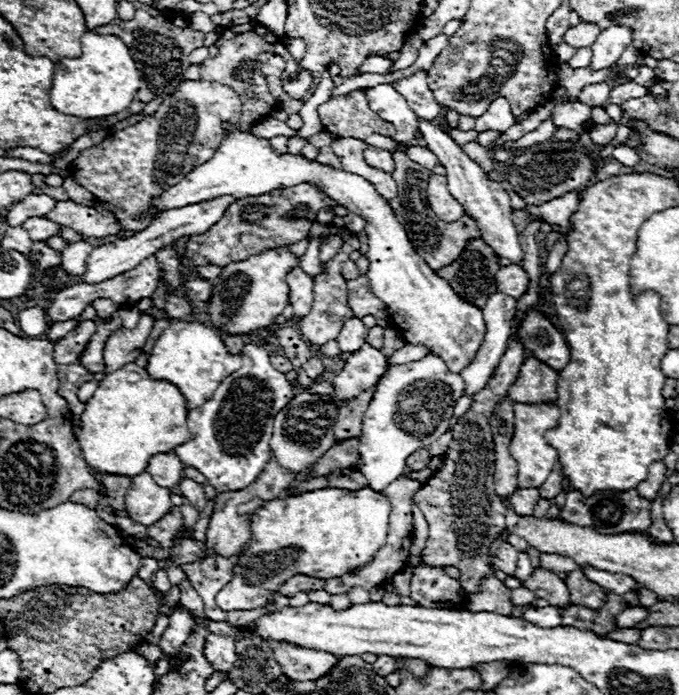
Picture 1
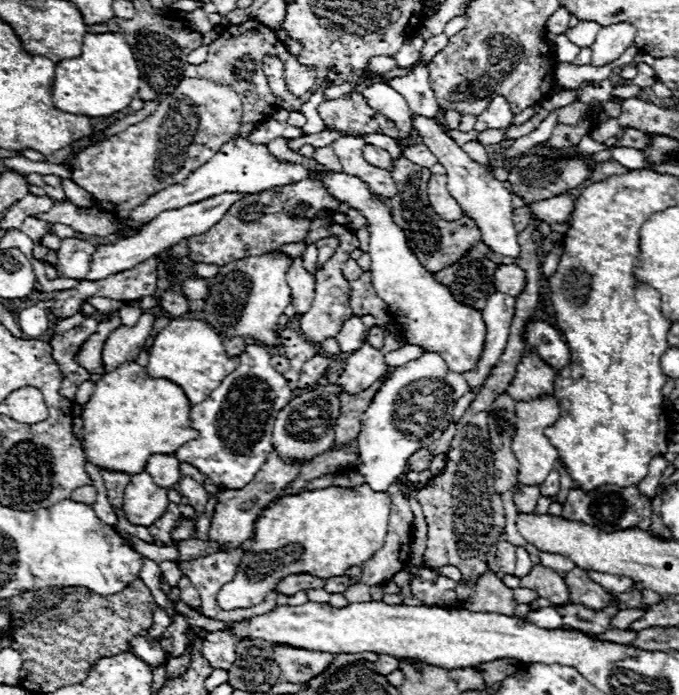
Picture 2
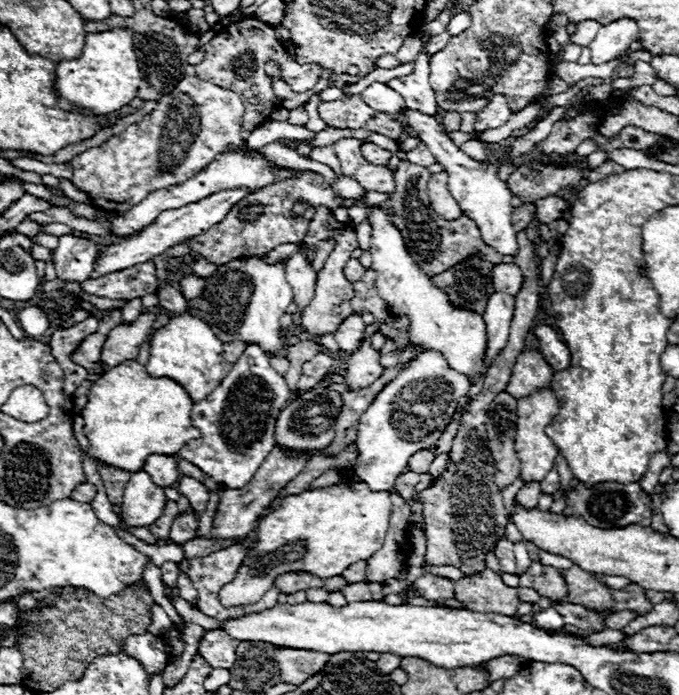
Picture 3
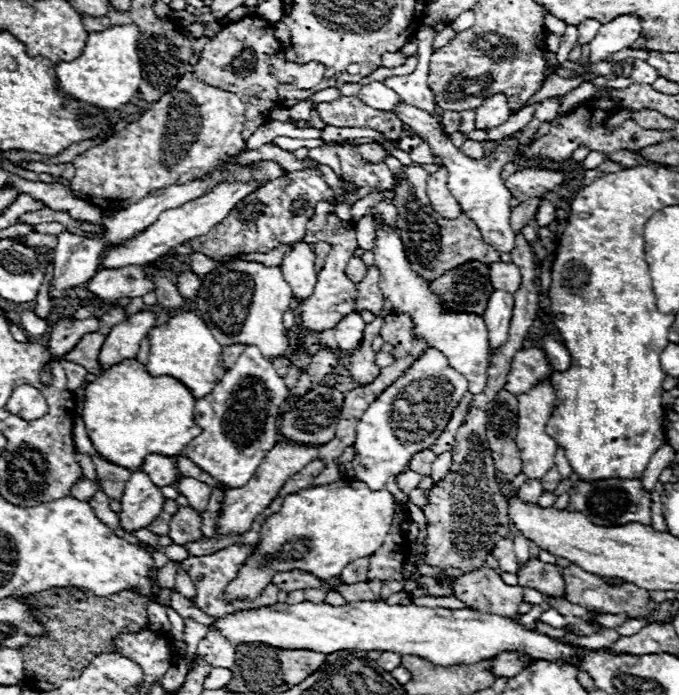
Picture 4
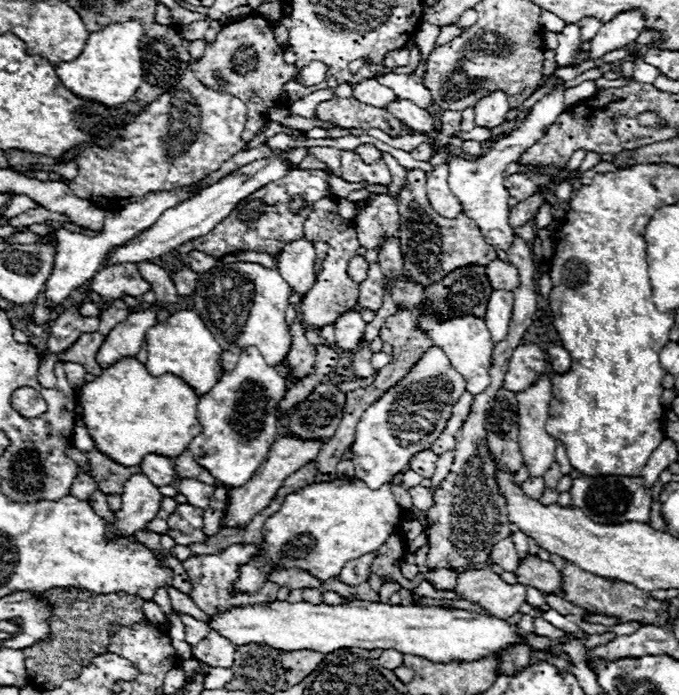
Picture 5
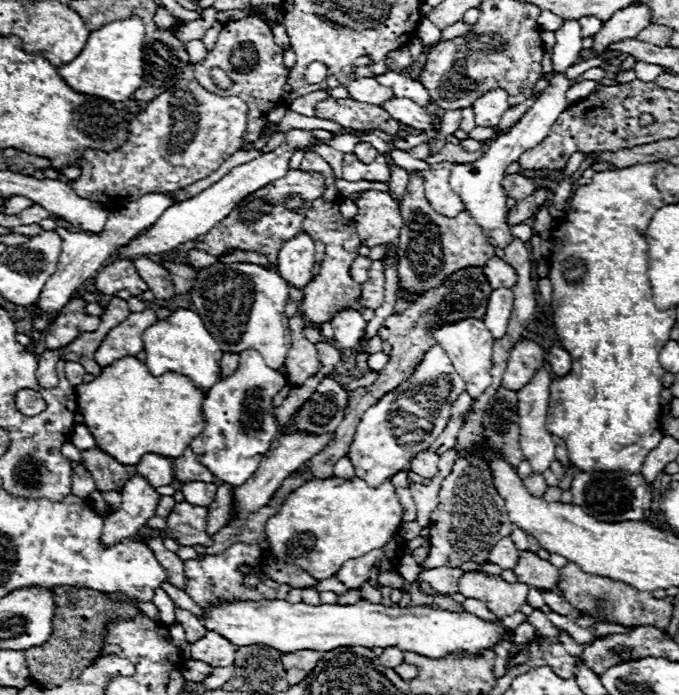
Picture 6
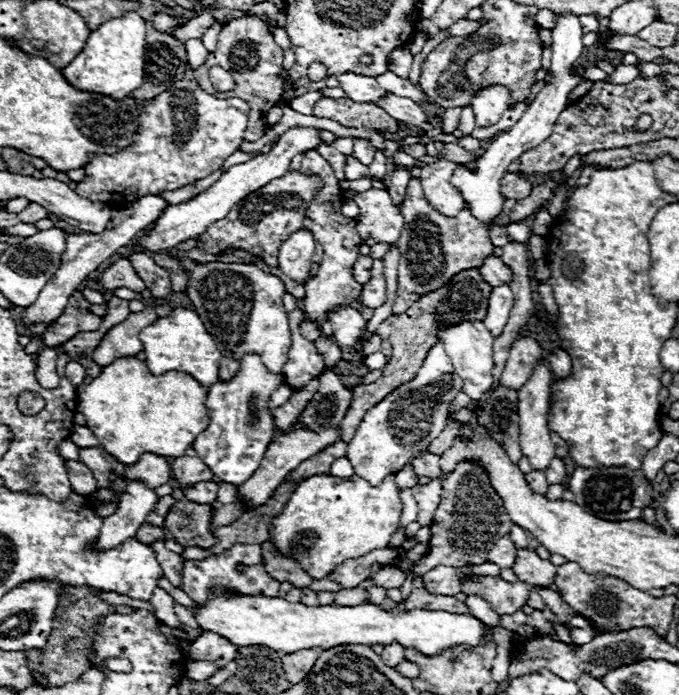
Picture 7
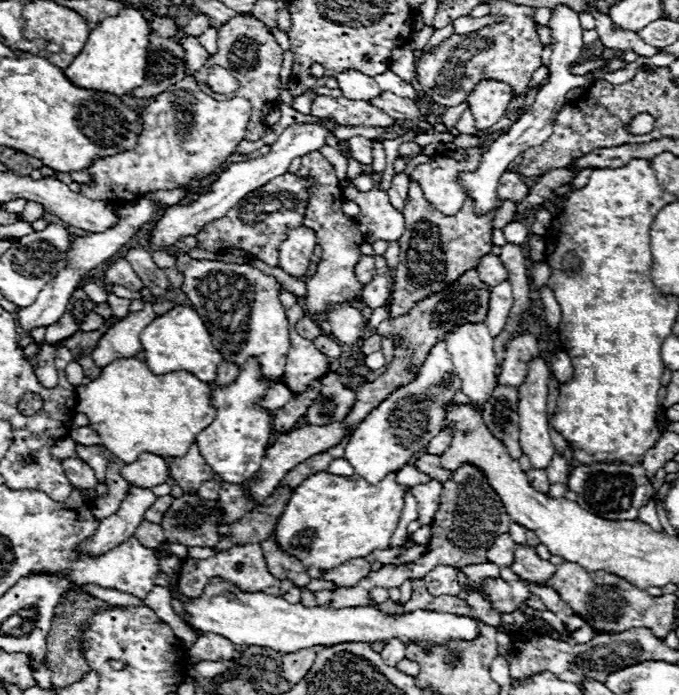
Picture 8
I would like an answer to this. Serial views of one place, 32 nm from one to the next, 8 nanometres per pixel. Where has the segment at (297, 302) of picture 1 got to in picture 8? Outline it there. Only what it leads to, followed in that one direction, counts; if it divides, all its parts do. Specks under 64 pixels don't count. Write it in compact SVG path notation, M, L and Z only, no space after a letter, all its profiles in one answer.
M300 226L288 232L288 240L280 244L280 268L294 278L306 276L314 246L316 246L316 236L310 228Z

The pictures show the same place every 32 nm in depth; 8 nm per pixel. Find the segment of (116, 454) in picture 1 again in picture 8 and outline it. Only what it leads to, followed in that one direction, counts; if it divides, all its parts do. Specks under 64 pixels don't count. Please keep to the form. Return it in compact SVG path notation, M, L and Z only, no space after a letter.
M120 358L116 362L110 362L102 368L102 374L92 380L88 386L76 386L78 394L78 412L86 414L88 426L100 436L102 446L112 452L116 458L120 458L126 464L132 464L138 460L142 452L158 454L158 456L184 456L188 448L194 444L196 436L212 422L216 416L216 410L208 404L210 386L204 382L198 382L196 376L188 372L168 372L162 376L152 374L146 368L146 362L140 362L136 358Z

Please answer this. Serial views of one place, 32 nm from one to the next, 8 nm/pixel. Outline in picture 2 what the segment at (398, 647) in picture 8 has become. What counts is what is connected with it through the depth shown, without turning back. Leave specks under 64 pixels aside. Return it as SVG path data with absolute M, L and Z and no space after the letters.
M378 656L378 660L374 662L374 670L380 672L382 676L388 676L390 672L394 672L398 668L400 660L392 658L392 656Z

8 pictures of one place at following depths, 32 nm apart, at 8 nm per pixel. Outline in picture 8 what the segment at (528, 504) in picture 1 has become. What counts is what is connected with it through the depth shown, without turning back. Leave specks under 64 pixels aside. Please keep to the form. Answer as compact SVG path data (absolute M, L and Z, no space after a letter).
M530 468L530 470L526 472L526 476L528 476L528 482L530 482L538 492L548 492L550 482L548 482L546 470L534 470L534 468Z

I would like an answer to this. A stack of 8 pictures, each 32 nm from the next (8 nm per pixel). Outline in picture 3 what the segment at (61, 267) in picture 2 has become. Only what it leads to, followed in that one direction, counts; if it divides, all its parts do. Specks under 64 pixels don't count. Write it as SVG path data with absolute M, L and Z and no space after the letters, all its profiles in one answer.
M60 236L60 244L54 250L56 276L62 280L74 280L78 284L88 280L98 250L100 246L94 244L92 240Z

